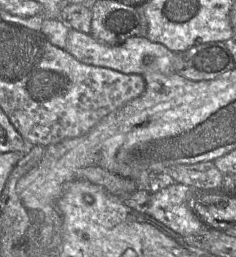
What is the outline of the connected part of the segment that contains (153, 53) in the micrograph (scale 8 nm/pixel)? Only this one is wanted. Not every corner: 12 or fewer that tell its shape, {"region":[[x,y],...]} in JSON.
{"region":[[70,29],[78,61],[124,74],[173,71],[174,52],[145,36],[117,46]]}

